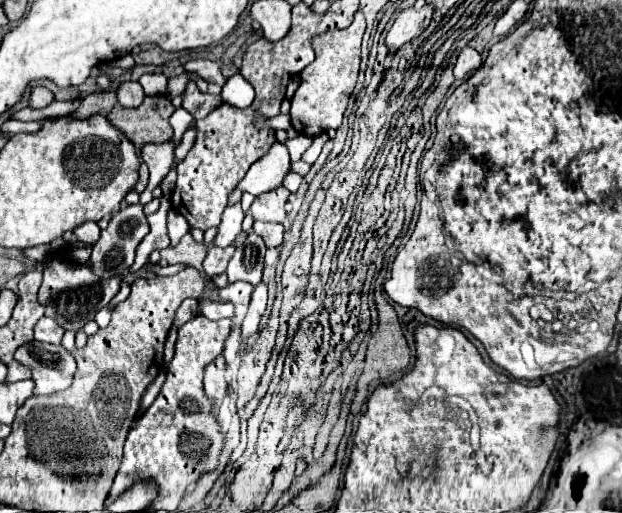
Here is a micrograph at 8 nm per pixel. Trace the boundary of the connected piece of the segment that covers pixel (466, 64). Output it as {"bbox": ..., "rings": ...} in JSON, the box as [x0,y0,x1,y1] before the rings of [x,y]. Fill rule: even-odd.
{"bbox":[454,46,482,80],"rings":[[[466,46],[466,48],[460,52],[458,60],[456,60],[454,76],[456,76],[458,80],[464,80],[464,78],[468,78],[470,74],[474,74],[480,66],[482,66],[482,56],[480,56],[474,48]]]}

